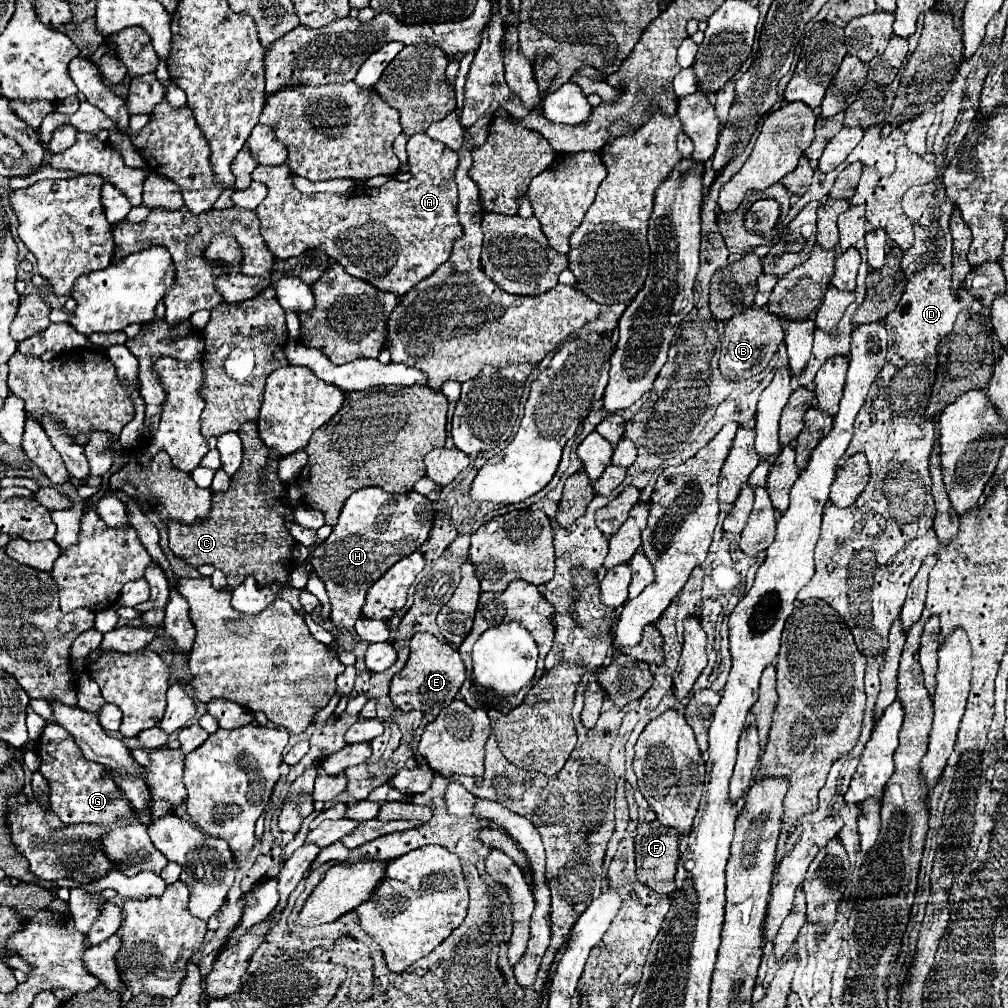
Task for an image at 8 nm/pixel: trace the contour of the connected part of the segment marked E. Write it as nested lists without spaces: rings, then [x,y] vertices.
[[[418,634],[410,642],[410,658],[402,672],[394,674],[392,686],[390,686],[390,698],[392,702],[404,710],[420,710],[432,716],[438,716],[442,708],[446,708],[458,694],[462,682],[464,682],[464,662],[460,660],[460,654],[446,642],[440,642],[432,634]]]

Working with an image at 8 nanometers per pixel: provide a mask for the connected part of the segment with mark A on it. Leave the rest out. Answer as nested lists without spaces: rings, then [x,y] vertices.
[[[414,134],[408,140],[408,164],[412,180],[408,182],[386,182],[380,188],[352,188],[346,194],[312,194],[299,192],[292,184],[294,174],[286,164],[282,166],[258,166],[252,172],[252,180],[264,182],[268,188],[266,198],[258,206],[256,214],[260,220],[260,234],[264,244],[278,260],[300,256],[304,250],[322,250],[332,260],[344,266],[344,270],[360,278],[382,292],[404,296],[420,280],[428,278],[440,264],[450,258],[452,242],[462,236],[462,228],[456,218],[458,190],[454,182],[454,170],[458,166],[458,154],[446,144],[430,138],[428,134]]]

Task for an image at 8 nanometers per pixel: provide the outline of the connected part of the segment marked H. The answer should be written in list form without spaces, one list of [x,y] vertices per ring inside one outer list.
[[[382,488],[354,492],[340,514],[332,534],[312,552],[312,568],[326,584],[332,604],[330,620],[338,630],[352,630],[360,618],[366,592],[390,566],[418,550],[432,530],[432,502],[416,492],[386,494]]]

